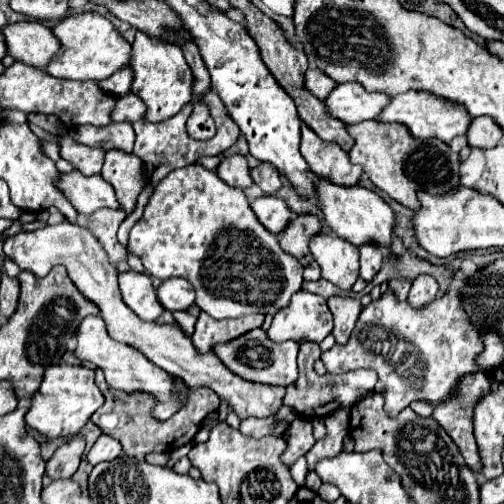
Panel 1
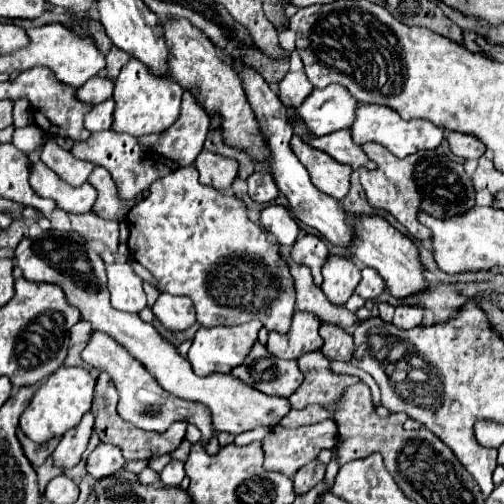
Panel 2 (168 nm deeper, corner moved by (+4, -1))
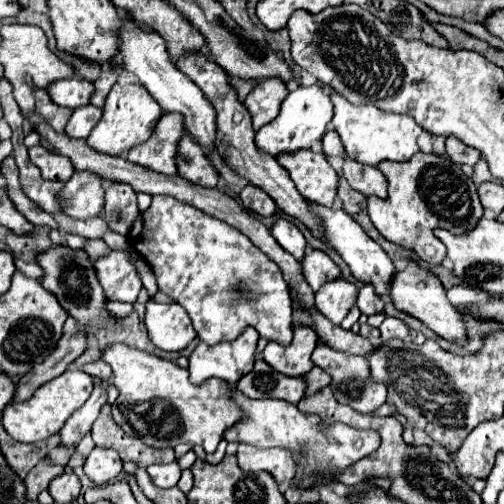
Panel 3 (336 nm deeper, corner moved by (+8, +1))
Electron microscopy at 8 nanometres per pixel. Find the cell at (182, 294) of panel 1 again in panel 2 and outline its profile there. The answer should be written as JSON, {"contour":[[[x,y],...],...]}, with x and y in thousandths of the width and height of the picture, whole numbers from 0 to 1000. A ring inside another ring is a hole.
{"contour":[[[317,581],[313,597],[302,609],[302,621],[341,661],[369,657],[389,641],[389,617],[381,609],[381,597],[333,581]]]}

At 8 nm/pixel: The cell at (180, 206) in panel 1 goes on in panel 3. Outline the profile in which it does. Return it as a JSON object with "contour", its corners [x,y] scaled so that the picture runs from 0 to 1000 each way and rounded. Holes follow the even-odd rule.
{"contour":[[[310,387],[302,391],[302,407],[274,423],[250,474],[258,490],[302,530],[313,573],[373,617],[397,677],[413,685],[460,677],[492,645],[532,677],[548,677],[556,685],[571,685],[579,677],[579,593],[560,538],[468,450],[389,415],[385,407],[349,399],[333,387]]]}

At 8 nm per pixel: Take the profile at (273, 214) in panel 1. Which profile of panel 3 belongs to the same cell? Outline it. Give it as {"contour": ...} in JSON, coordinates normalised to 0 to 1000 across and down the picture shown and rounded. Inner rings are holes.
{"contour":[[[548,435],[544,446],[540,446],[540,454],[536,454],[536,462],[540,462],[540,470],[544,470],[579,510],[587,510],[591,518],[599,518],[599,510],[603,510],[603,490],[607,490],[607,474],[603,474],[603,466],[595,462],[595,454],[591,454],[579,438],[571,438],[571,435]]]}

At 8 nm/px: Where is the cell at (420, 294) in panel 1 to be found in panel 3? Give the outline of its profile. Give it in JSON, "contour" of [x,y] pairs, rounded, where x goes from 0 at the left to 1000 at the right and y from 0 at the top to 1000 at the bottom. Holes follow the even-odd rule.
{"contour":[[[766,629],[762,641],[754,645],[754,661],[758,661],[758,677],[782,673],[782,669],[786,673],[806,673],[810,661],[813,661],[813,653],[810,653],[810,645],[798,633],[790,633],[790,629]]]}

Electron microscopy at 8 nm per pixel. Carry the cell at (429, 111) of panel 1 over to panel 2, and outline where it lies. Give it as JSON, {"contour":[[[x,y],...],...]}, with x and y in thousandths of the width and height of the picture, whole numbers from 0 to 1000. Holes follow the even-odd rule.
{"contour":[[[710,208],[706,236],[702,236],[694,260],[698,260],[698,280],[706,288],[750,284],[794,315],[802,315],[825,300],[837,300],[837,296],[865,296],[873,288],[873,280],[881,276],[881,260],[873,260],[873,252],[865,252],[857,240],[841,240],[841,236],[802,240],[802,236],[794,236],[794,228],[786,228],[786,220],[778,220],[774,212],[762,212],[762,208]]]}

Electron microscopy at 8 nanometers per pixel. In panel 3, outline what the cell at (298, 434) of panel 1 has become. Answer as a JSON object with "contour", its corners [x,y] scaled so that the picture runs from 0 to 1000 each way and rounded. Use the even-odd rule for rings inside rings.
{"contour":[[[476,883],[472,887],[472,919],[484,935],[532,935],[563,970],[579,954],[587,954],[587,911],[571,891],[508,891],[504,883]]]}

